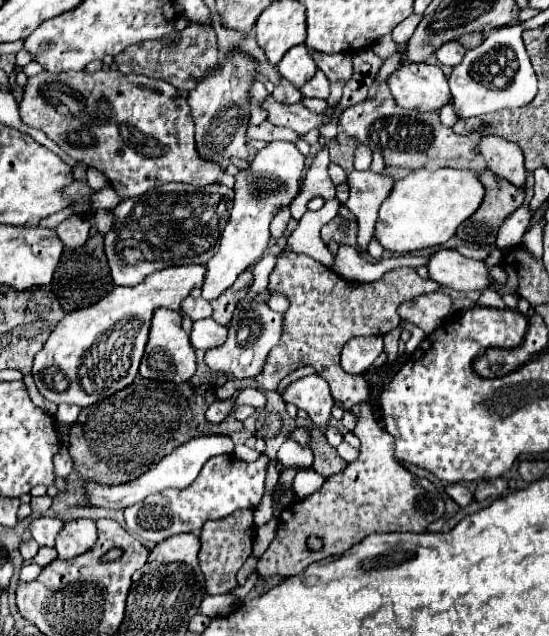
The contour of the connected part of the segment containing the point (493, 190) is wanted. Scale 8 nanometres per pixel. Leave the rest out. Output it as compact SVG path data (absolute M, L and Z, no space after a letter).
M490 170L476 172L486 188L482 206L458 228L456 236L476 246L492 246L496 242L500 224L522 206L524 190L508 184L508 180L494 176Z

